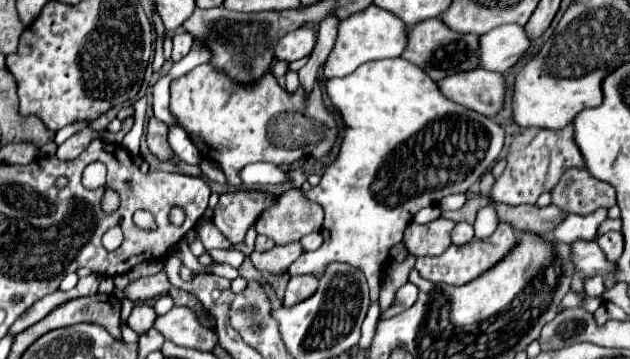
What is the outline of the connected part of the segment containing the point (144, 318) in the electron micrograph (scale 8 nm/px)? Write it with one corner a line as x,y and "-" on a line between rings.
137,302
135,306
133,306
133,310
131,310
131,316
129,316
129,328
131,330
135,330
137,332
137,336
141,336
141,334
145,334
149,328
151,328
151,314
155,314
155,310
153,310
153,306
149,306
149,304
145,304
145,302

